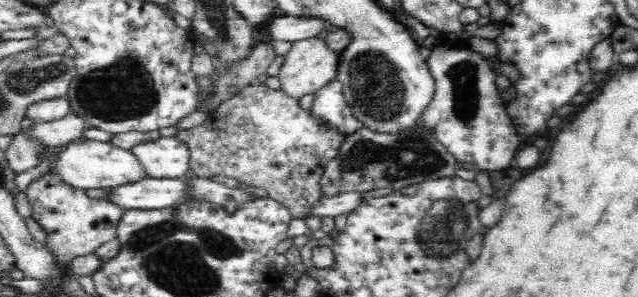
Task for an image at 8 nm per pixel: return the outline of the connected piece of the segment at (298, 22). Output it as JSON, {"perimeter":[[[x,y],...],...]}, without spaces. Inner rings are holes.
{"perimeter":[[[274,16],[269,28],[269,35],[264,34],[264,36],[270,36],[270,40],[286,40],[293,43],[296,40],[318,36],[330,24],[329,18]]]}

